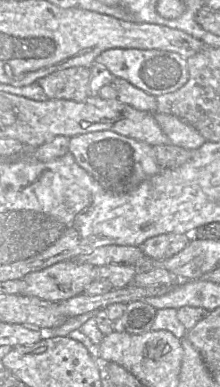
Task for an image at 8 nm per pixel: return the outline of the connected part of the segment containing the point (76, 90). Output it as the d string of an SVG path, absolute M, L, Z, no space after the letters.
M69 67L40 78L37 83L48 99L81 102L90 96L90 67Z

